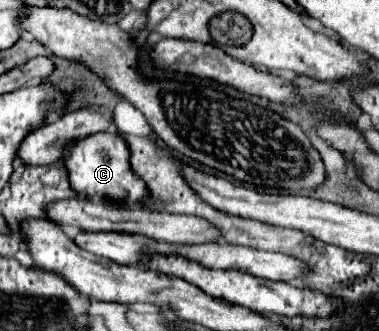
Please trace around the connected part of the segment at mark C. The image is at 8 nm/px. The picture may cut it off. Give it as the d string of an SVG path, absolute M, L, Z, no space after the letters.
M96 133L80 139L76 145L70 145L68 155L64 157L70 183L78 193L84 193L88 199L104 197L112 201L124 201L128 205L146 199L148 191L128 167L128 147L118 133Z

